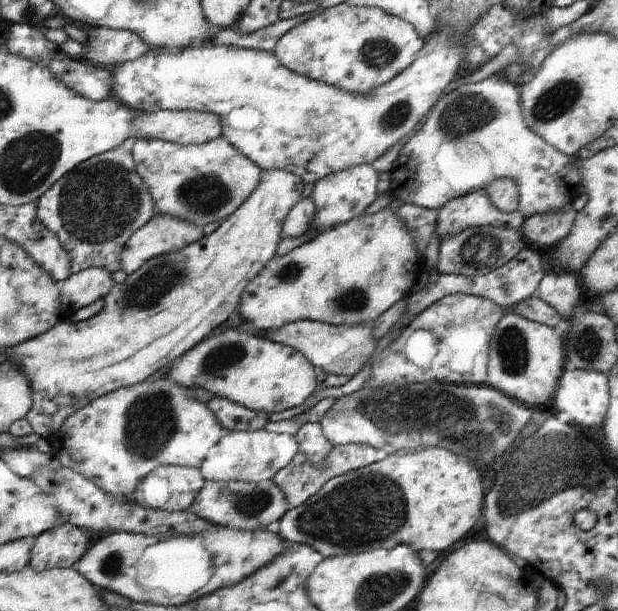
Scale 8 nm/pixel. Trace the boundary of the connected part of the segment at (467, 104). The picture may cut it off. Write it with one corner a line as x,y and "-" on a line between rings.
500,73
493,74
487,79
472,84
462,84
457,89
441,97
439,101
433,105
433,109
428,112
427,120
423,127
409,139
399,157
392,163
391,169
391,182
388,189
389,197
393,197
393,200
397,200
405,205
417,205
423,209
439,210
447,202
452,199
461,197
462,195
469,195
473,191
483,191
486,187
497,181
497,179
513,179
515,185
517,185
517,191
519,191
519,205
517,211
525,219
533,217
533,215
545,215
545,213
551,213
551,211
559,211
561,207
565,207
567,203
572,203
573,200
584,191
583,183
581,183
581,167
577,167
577,158
571,157
571,155
563,155
561,151
557,151
553,145
548,144
544,139
541,139
531,128
525,125
523,115
521,113
521,97
520,86
511,83
508,79
505,79

